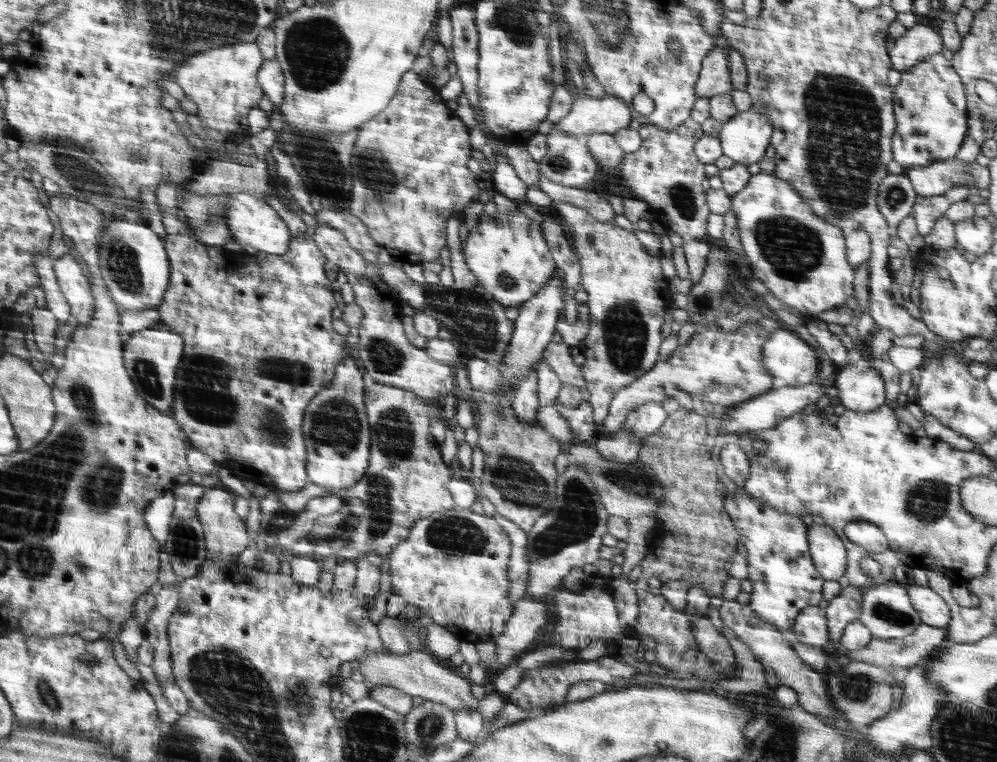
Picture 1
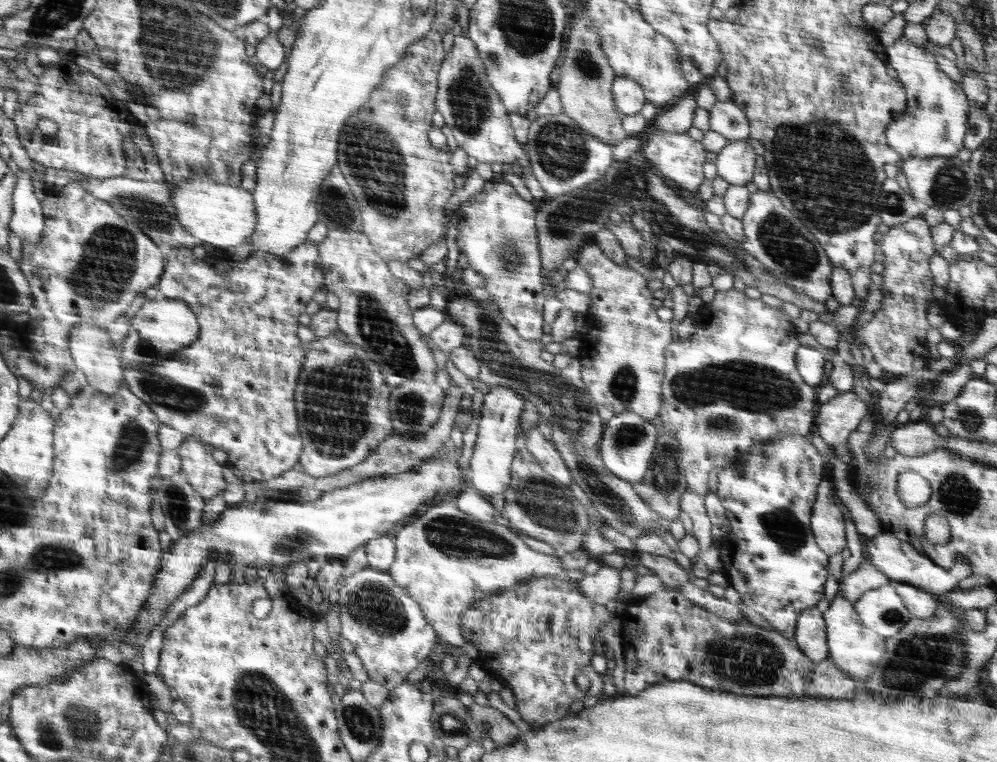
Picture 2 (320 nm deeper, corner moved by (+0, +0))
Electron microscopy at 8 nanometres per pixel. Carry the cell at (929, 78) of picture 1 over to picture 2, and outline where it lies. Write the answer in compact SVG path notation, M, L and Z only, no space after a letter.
M900 37L896 42L886 47L888 50L890 66L898 73L898 82L904 86L908 96L908 109L903 118L890 126L890 147L902 154L902 160L906 158L930 158L952 157L964 148L964 138L968 130L969 102L961 84L953 82L936 63L934 55L926 51L924 47L916 46L907 38Z

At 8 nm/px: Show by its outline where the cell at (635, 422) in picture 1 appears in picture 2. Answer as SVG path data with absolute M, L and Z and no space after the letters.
M625 411L605 424L600 454L605 467L622 480L632 484L642 482L657 443L657 429L651 421Z

